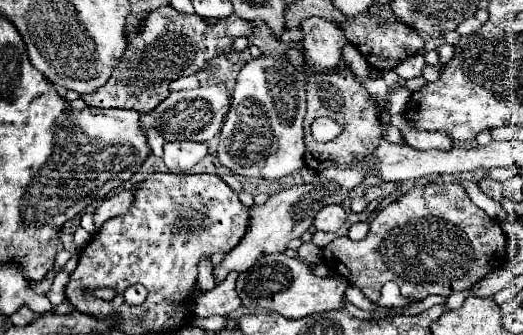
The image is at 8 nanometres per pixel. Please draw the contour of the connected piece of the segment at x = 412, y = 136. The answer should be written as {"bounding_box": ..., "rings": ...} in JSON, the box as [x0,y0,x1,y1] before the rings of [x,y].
{"bounding_box":[389,113,453,151],"rings":[[[397,113],[397,115],[391,115],[391,121],[389,121],[393,127],[397,127],[405,141],[409,145],[413,145],[415,149],[441,149],[441,151],[447,151],[451,149],[453,145],[453,139],[447,137],[445,133],[429,133],[429,131],[419,131],[415,129],[415,125],[411,125],[403,113]]]}

